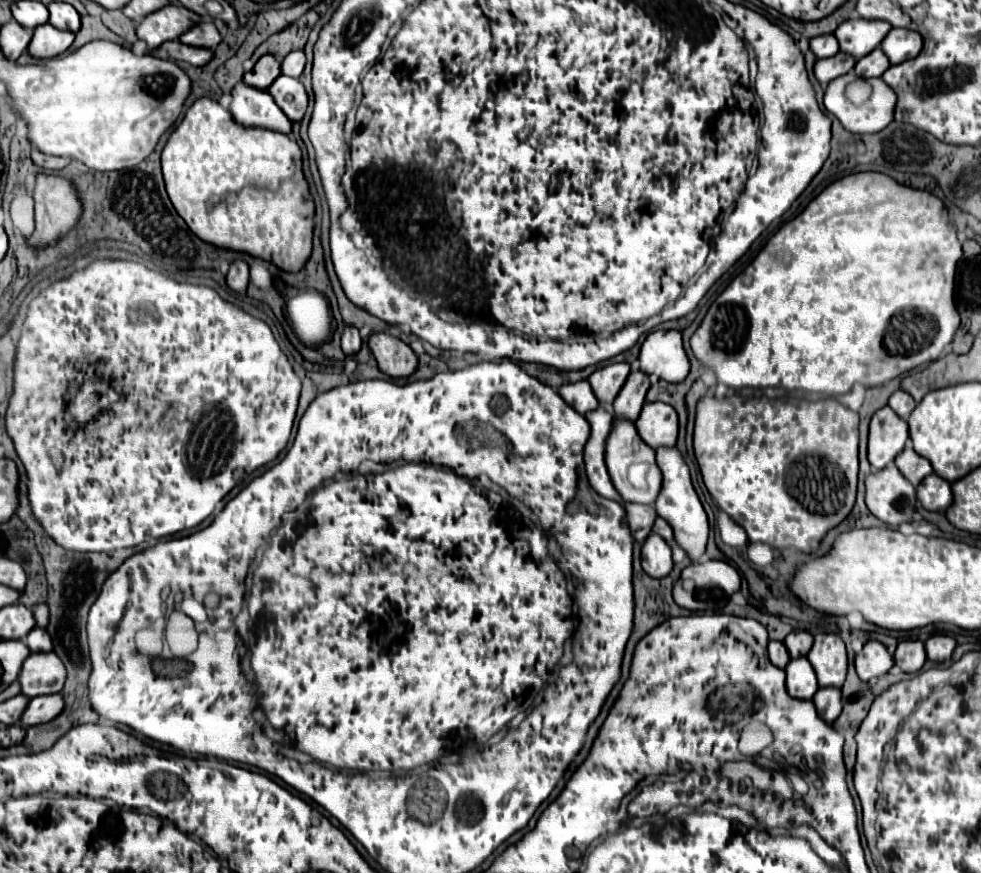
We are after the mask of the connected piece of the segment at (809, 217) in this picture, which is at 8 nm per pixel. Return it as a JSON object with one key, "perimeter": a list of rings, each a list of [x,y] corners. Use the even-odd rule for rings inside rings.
{"perimeter":[[[856,172],[828,184],[792,222],[784,224],[752,260],[752,264],[732,280],[732,284],[714,300],[708,308],[700,328],[690,338],[692,352],[696,358],[716,372],[718,382],[730,388],[766,388],[780,386],[786,390],[822,392],[828,396],[840,396],[852,390],[854,384],[882,386],[892,378],[920,366],[922,362],[936,360],[942,350],[952,342],[954,332],[960,326],[960,314],[954,306],[954,276],[956,264],[962,256],[962,246],[956,238],[956,228],[948,216],[948,208],[940,198],[926,190],[916,190],[898,184],[894,178],[880,172]]]}

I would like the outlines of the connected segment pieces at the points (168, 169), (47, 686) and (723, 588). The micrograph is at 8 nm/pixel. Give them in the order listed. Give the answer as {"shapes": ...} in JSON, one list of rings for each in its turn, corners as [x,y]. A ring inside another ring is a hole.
{"shapes":[[[[200,98],[186,112],[162,150],[162,172],[168,196],[200,240],[276,264],[284,272],[300,272],[312,254],[314,198],[302,170],[302,152],[296,140],[266,128],[246,128],[234,122],[228,110],[210,98]]],[[[54,652],[30,654],[22,666],[18,680],[22,684],[22,694],[28,698],[56,694],[64,688],[66,668]]],[[[708,560],[704,564],[690,564],[688,568],[684,568],[678,582],[674,584],[672,596],[674,596],[674,602],[678,606],[684,606],[686,610],[720,612],[728,604],[730,596],[738,590],[740,590],[740,574],[736,572],[736,568],[722,560]]]]}

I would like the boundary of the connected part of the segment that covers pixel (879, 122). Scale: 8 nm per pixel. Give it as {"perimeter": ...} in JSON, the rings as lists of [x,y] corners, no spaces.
{"perimeter":[[[852,72],[846,74],[846,76],[834,78],[834,82],[830,82],[830,84],[826,86],[826,94],[824,94],[824,106],[826,106],[826,110],[828,110],[830,114],[834,114],[834,116],[844,124],[844,128],[850,130],[850,132],[854,132],[854,134],[874,134],[874,132],[878,132],[878,130],[884,130],[884,128],[894,120],[896,92],[894,92],[882,78],[872,78],[872,80],[870,80],[870,84],[872,84],[872,88],[874,88],[872,98],[870,98],[868,102],[856,106],[856,104],[852,104],[852,102],[848,102],[846,96],[844,96],[844,88],[846,88],[846,84],[848,84],[850,80],[852,80]]]}

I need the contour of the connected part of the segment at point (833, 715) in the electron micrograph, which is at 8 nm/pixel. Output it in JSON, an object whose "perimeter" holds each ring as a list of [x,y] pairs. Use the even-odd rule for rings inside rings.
{"perimeter":[[[820,688],[818,694],[814,694],[812,702],[816,704],[816,710],[818,710],[820,718],[826,720],[828,724],[832,724],[840,716],[840,712],[842,712],[842,696],[840,696],[840,690]]]}

